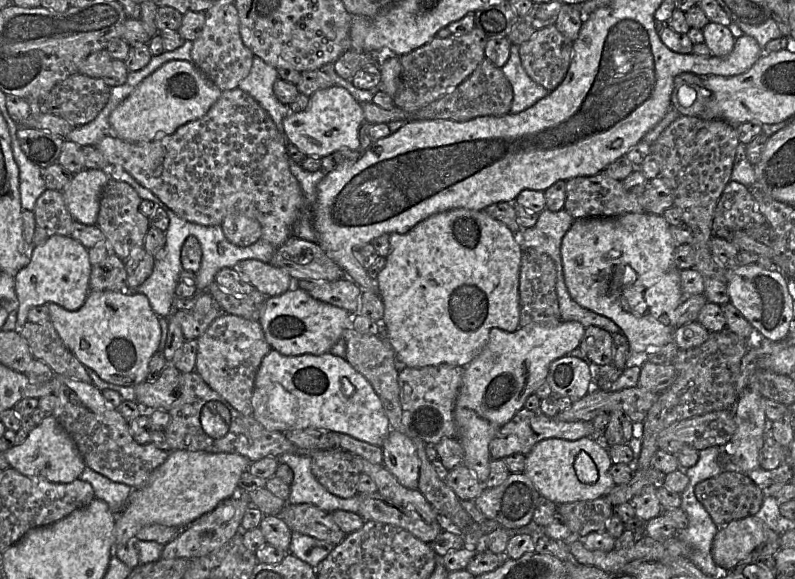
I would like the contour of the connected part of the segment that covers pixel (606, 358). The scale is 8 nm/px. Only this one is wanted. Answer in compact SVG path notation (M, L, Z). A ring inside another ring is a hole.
M596 326L585 327L579 348L598 366L613 364L612 334Z

